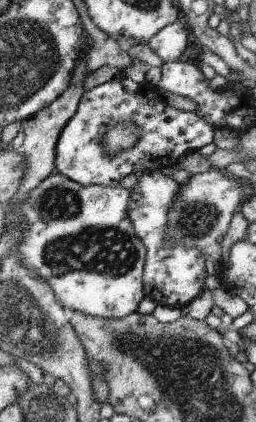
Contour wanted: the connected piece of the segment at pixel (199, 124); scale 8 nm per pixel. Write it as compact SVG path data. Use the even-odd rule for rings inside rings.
M119 75L90 91L83 91L76 112L58 135L54 171L82 187L98 184L115 187L126 175L178 166L184 153L195 152L213 140L213 128L198 113L169 107L158 89L147 81L138 84ZM126 121L132 121L140 131L136 145L124 149L118 156L106 157L100 147L102 135L116 123Z

